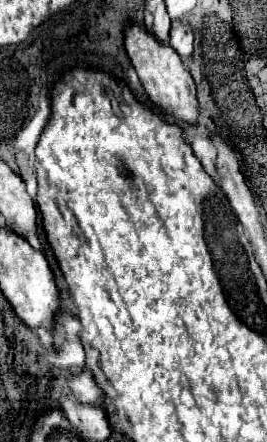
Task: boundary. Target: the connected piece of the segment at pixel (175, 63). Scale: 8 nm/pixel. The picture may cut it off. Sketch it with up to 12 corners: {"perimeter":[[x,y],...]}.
{"perimeter":[[133,21],[125,49],[149,99],[195,123],[195,83],[169,43]]}

